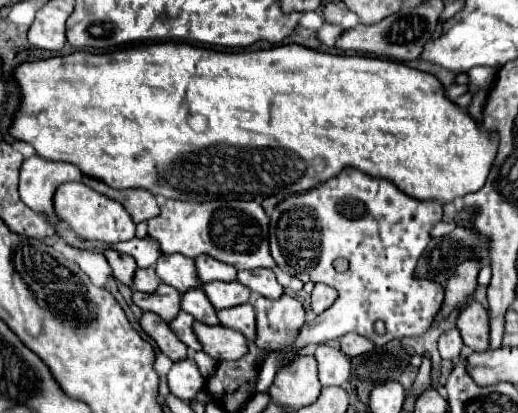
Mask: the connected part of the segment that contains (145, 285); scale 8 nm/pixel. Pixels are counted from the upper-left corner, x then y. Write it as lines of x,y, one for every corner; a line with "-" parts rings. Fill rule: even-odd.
151,266
151,268
145,268
145,270
139,268
139,270
135,272
135,278
133,278
133,288
135,288
135,290
153,294
159,284
161,284
161,280
159,280
159,276
157,276
157,272
155,272
153,266

